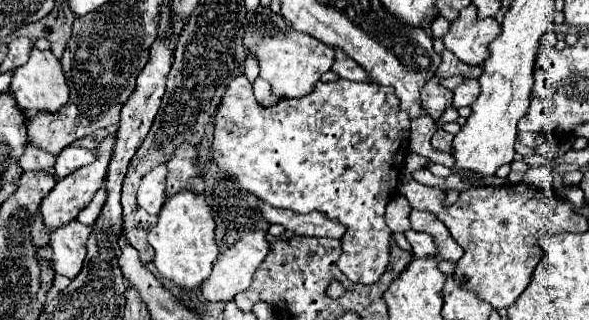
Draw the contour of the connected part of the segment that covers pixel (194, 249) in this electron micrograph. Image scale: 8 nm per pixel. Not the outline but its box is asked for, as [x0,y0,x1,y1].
[149,190,219,290]

